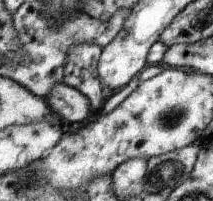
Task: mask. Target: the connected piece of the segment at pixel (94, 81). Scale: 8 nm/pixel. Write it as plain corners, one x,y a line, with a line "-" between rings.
94,42
74,44
68,52
68,62
63,83
81,90
90,98
90,108
98,114
102,111
104,102
114,91
106,88
98,76
98,68
103,48

